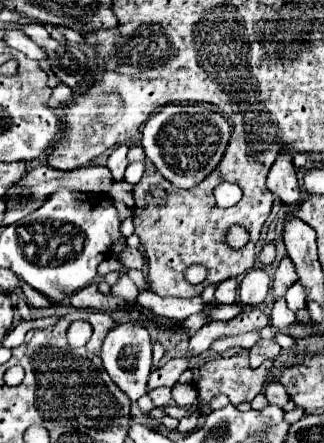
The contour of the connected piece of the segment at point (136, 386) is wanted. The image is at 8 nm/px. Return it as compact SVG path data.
M116 322L102 342L102 362L112 382L128 394L132 402L146 394L146 382L152 368L152 340L142 322Z

